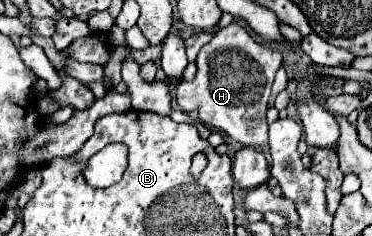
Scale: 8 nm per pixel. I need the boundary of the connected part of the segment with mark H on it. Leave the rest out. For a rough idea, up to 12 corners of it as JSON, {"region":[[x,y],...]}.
{"region":[[237,21],[197,55],[177,105],[243,147],[268,146],[283,57]]}

